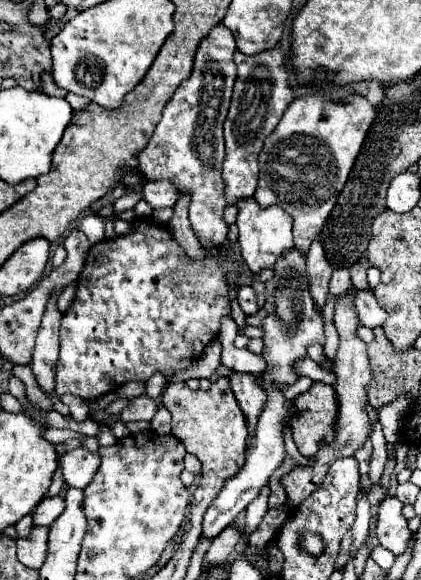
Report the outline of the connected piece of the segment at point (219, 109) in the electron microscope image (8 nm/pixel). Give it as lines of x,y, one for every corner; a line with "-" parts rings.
220,22
198,44
192,76
176,88
172,102
162,110
162,120
154,128
150,142
136,154
138,170
146,180
170,180
178,192
190,196
190,224
202,242
220,246
226,242
228,226
222,218
226,208
220,166
224,160
222,124
228,114
236,66
232,54
236,42
232,32

